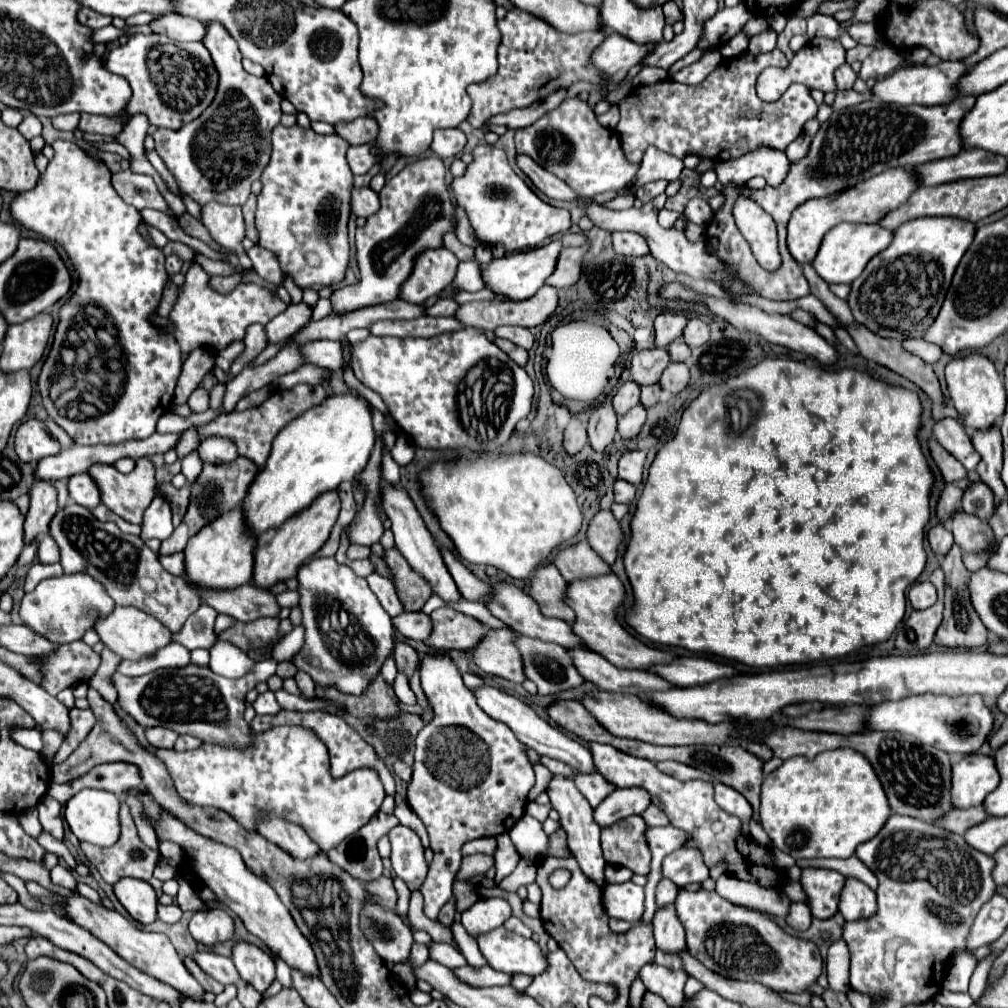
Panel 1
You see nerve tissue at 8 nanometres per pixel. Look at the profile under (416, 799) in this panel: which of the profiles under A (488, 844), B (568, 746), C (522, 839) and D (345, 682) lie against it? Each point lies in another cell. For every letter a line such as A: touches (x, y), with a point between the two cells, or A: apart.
A: touches (475, 838)
B: touches (498, 720)
C: touches (515, 822)
D: apart

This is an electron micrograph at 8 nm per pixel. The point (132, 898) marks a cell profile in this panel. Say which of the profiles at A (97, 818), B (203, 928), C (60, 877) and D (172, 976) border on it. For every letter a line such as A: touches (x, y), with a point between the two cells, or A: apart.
A: apart
B: apart
C: apart
D: touches (138, 924)

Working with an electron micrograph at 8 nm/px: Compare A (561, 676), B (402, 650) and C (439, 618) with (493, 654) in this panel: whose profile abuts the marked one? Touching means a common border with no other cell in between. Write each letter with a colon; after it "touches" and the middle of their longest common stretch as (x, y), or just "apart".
A: touches (520, 656)
B: apart
C: touches (481, 640)

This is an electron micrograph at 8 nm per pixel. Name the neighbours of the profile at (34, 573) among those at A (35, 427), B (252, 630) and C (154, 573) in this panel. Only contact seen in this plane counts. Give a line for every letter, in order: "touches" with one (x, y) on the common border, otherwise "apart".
A: apart
B: apart
C: touches (62, 567)

